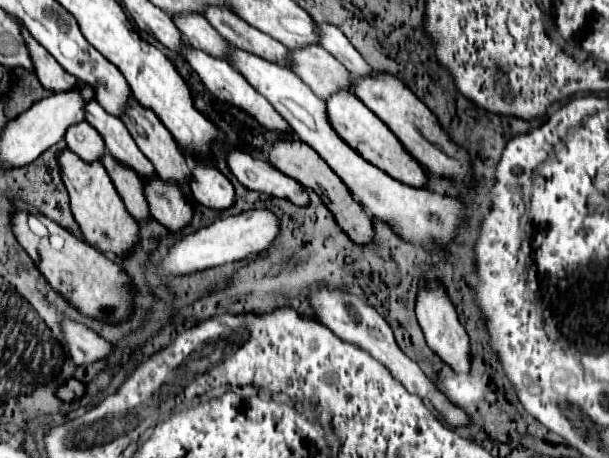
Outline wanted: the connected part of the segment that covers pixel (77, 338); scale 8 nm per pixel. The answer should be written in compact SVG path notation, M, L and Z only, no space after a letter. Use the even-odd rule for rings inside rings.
M63 321L63 333L71 351L71 357L77 365L89 365L111 357L113 347L101 339L95 331L77 325L73 321Z

